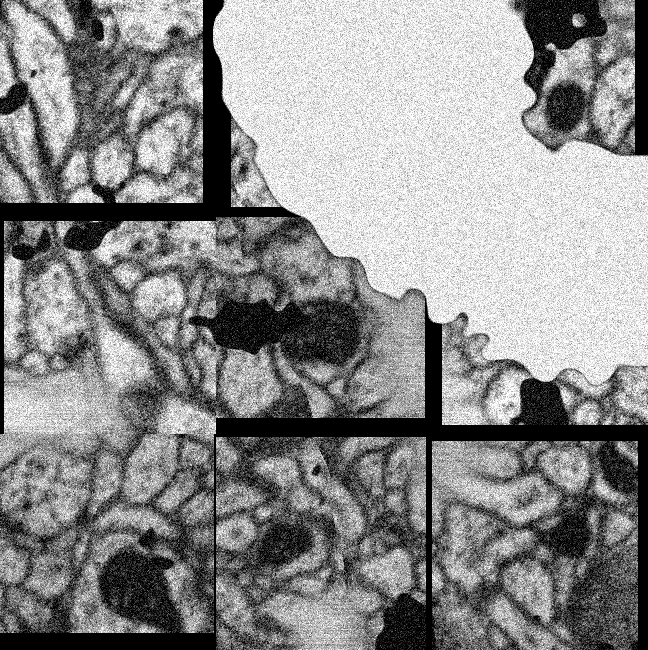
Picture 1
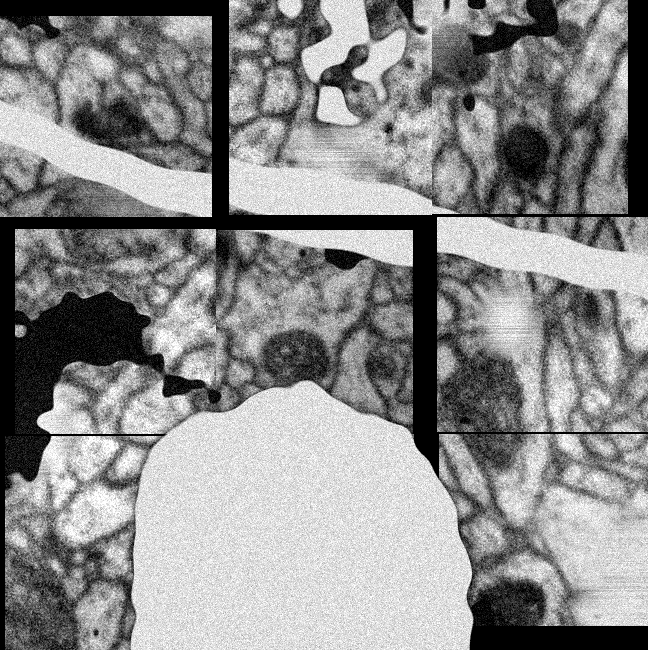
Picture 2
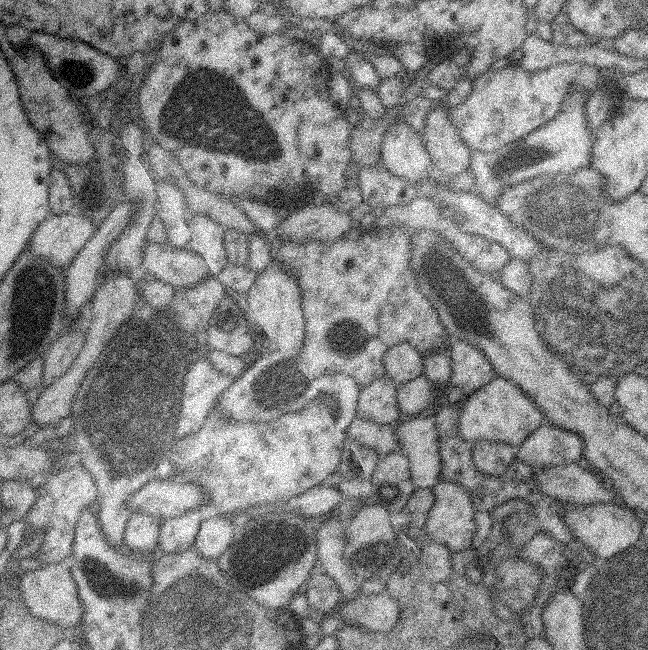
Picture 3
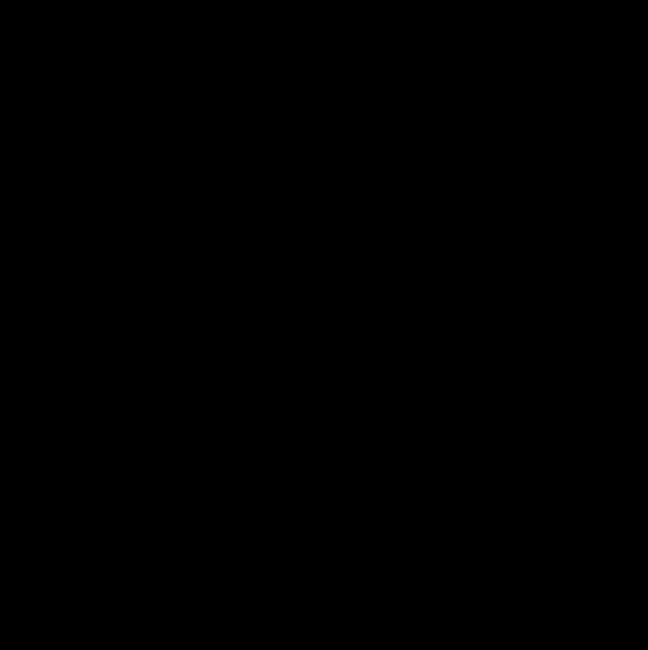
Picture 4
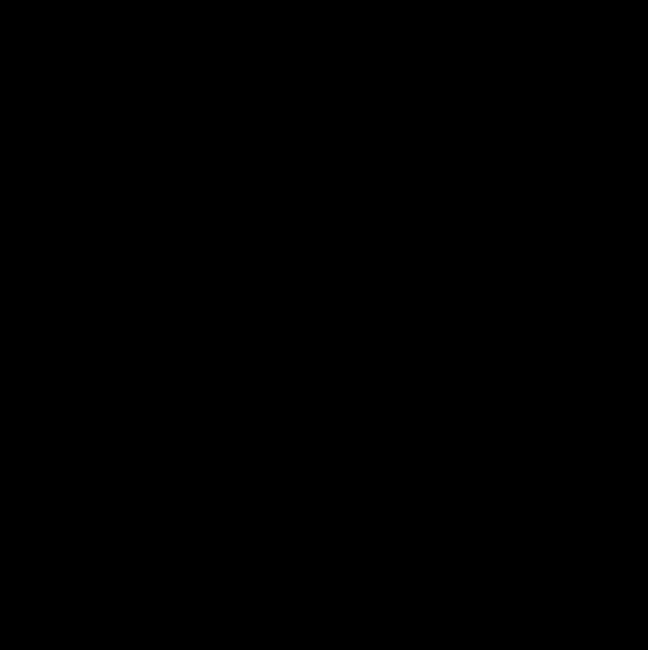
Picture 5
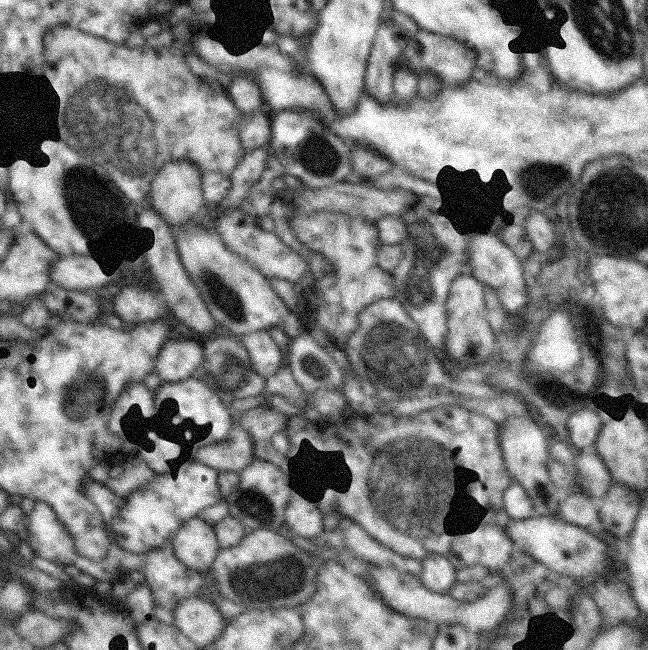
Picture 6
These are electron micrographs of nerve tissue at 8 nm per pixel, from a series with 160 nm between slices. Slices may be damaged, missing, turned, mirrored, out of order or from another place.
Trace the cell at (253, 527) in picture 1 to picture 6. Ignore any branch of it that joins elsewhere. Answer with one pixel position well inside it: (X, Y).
(440, 576)

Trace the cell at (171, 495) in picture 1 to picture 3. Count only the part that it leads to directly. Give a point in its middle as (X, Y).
(141, 531)

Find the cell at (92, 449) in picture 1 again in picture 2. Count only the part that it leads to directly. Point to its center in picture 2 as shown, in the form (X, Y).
(606, 485)

